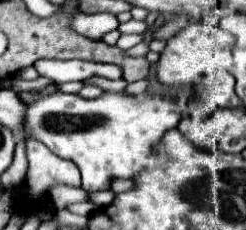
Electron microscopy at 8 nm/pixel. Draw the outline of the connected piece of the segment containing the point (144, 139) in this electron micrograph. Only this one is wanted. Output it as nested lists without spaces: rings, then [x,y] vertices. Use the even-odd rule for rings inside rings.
[[[53,92],[25,106],[21,138],[39,140],[53,154],[77,162],[83,190],[109,190],[113,178],[133,178],[133,174],[143,170],[155,142],[177,126],[183,112],[183,104],[161,96],[141,100],[137,96],[105,92],[101,98],[83,100],[79,94]]]

